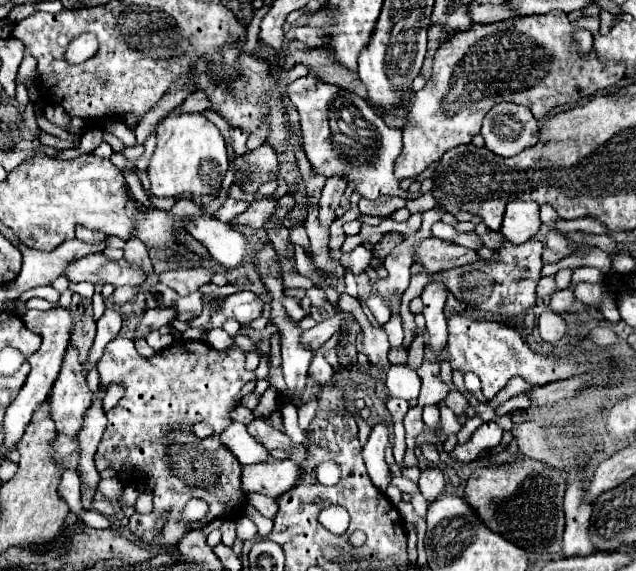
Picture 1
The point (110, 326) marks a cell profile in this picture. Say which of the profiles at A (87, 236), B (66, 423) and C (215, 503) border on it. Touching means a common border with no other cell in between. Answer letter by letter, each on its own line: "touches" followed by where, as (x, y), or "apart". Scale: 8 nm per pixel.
A: apart
B: touches (82, 371)
C: touches (107, 344)

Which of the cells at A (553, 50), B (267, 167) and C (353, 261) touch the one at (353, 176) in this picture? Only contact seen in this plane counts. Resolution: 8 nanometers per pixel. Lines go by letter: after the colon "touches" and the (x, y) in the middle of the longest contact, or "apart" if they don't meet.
A: touches (397, 156)
B: apart
C: apart

